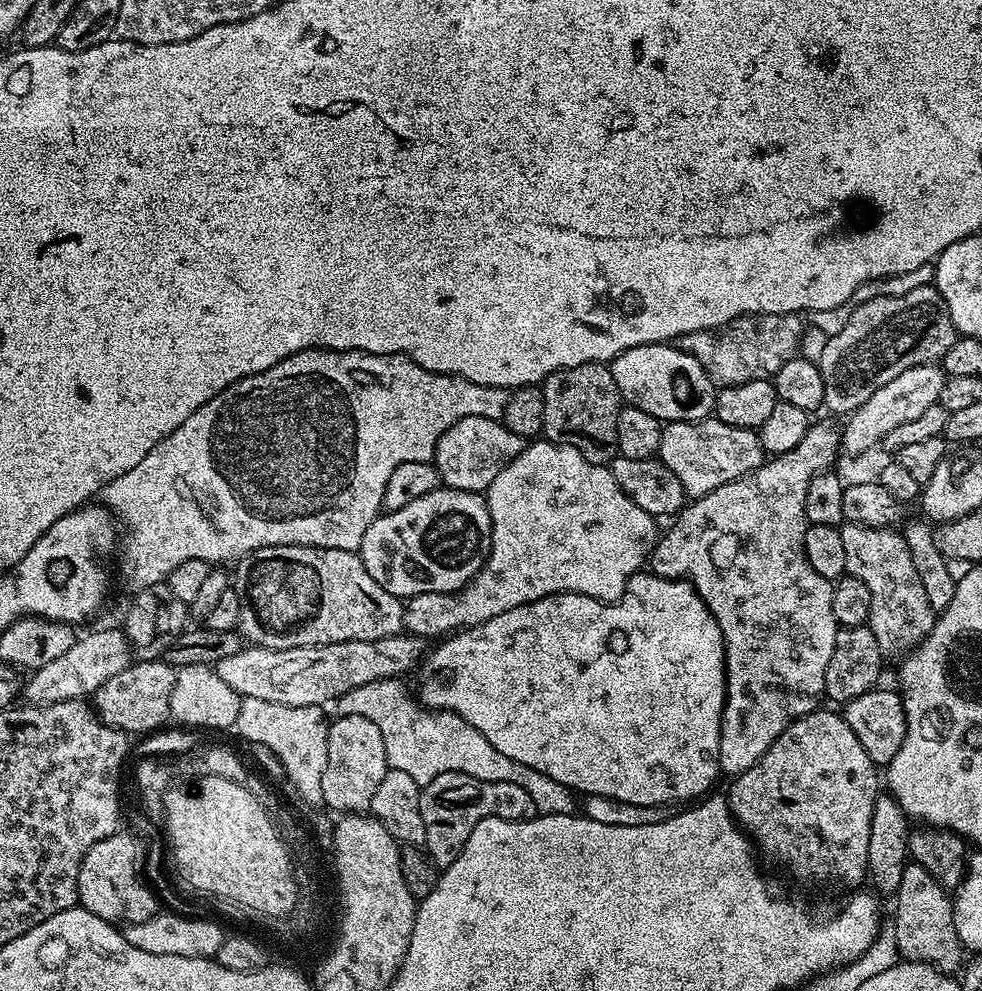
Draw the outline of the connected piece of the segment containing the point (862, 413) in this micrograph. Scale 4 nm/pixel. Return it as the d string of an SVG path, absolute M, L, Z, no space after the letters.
M931 362L913 366L912 369L902 371L898 378L891 379L886 386L881 386L862 406L858 406L855 412L847 417L848 420L842 424L840 432L840 448L848 456L860 456L863 452L868 452L872 447L879 445L890 434L890 430L895 430L902 426L902 422L911 422L912 419L921 416L925 410L930 410L930 406L939 404L942 386L946 377L944 369L939 363Z

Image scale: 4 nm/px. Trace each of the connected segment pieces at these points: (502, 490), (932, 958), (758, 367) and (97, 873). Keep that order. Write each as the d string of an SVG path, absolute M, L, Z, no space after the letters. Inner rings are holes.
M536 438L525 443L524 449L518 454L518 458L514 458L508 463L500 471L498 478L494 478L494 482L490 482L486 499L488 513L492 519L492 549L488 551L488 556L484 559L482 567L480 567L480 573L470 583L462 586L456 592L427 592L426 594L407 597L404 605L404 626L411 635L425 638L431 638L431 636L444 638L463 629L478 626L498 614L506 614L506 610L514 610L514 606L522 606L526 602L534 602L538 598L546 598L563 592L582 594L605 602L618 600L628 590L630 578L649 563L652 548L656 545L658 539L658 531L656 532L657 517L646 514L646 510L642 510L642 506L634 503L618 486L618 482L614 482L611 467L590 462L578 450L574 450L574 446L556 444L547 438Z
M910 862L902 870L902 882L894 897L896 903L896 950L905 961L929 964L939 972L956 974L966 960L954 926L952 896L928 873L922 865Z
M795 312L739 316L723 328L681 336L678 347L689 352L717 386L741 384L751 380L772 380L776 372L782 370L782 366L786 366L786 362L793 360L801 351L800 335L804 332L804 324L800 320L803 319Z
M117 830L112 836L102 838L86 850L82 866L78 870L79 907L98 914L107 924L127 926L146 922L157 915L158 896L145 876L146 848L139 835L131 836L125 830Z

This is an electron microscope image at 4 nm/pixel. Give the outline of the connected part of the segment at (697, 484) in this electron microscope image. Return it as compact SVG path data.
M715 418L703 420L673 420L662 427L662 442L658 459L670 470L674 470L674 478L682 482L685 497L695 498L710 494L710 490L718 490L718 486L726 486L726 482L734 482L743 476L749 476L757 468L764 465L766 453L759 435L751 428L742 426L726 426L726 422Z

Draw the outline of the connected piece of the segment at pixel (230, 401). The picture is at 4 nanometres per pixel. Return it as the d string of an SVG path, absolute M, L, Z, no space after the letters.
M307 348L298 354L290 354L278 366L262 370L253 376L242 378L226 390L222 390L206 406L194 410L174 434L162 438L134 470L126 470L122 478L114 478L102 489L103 507L111 510L118 517L121 525L128 527L128 541L124 544L124 572L128 580L136 584L137 589L148 588L151 584L162 584L167 581L171 572L191 560L207 560L209 565L216 566L219 560L239 561L241 556L256 548L266 546L310 546L311 548L333 548L359 553L362 538L370 530L370 522L381 515L386 494L386 482L390 474L402 466L402 462L429 462L435 457L436 447L442 434L454 422L471 416L481 416L491 420L503 421L506 402L510 392L506 388L478 386L461 376L447 376L441 372L431 372L408 356L394 354L370 354L369 352L332 352L329 348Z

